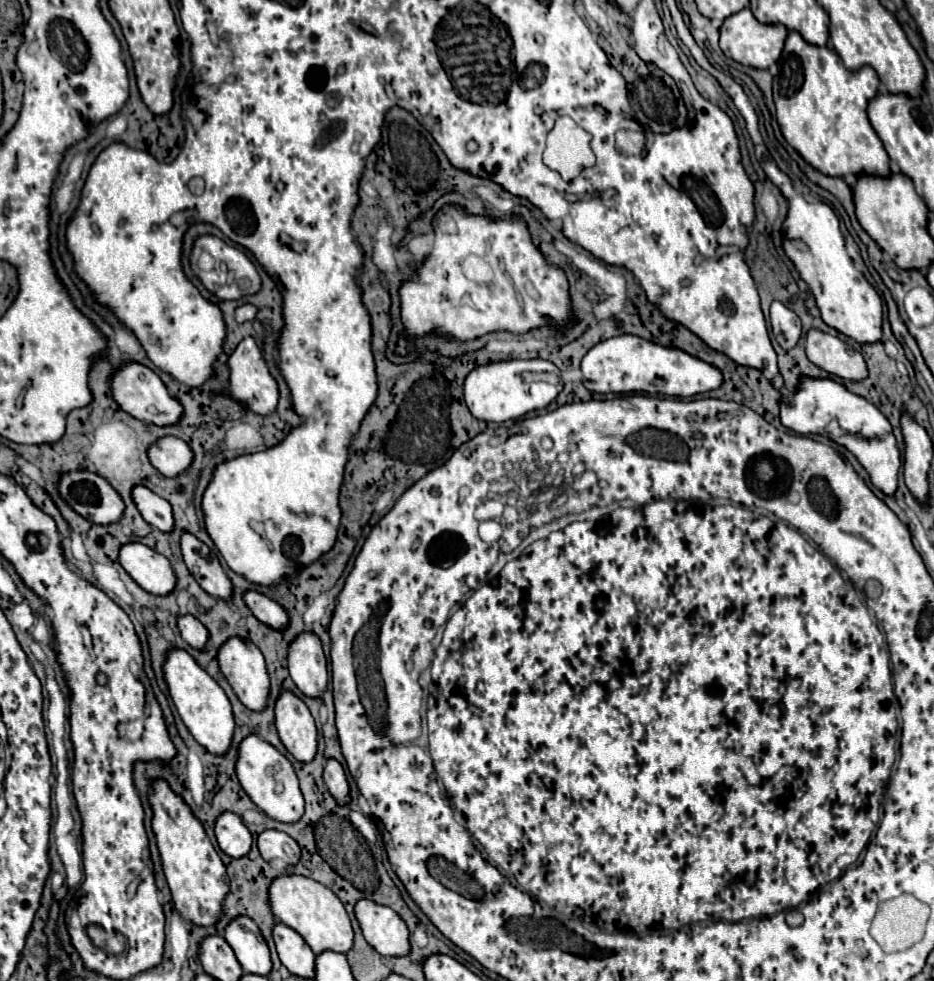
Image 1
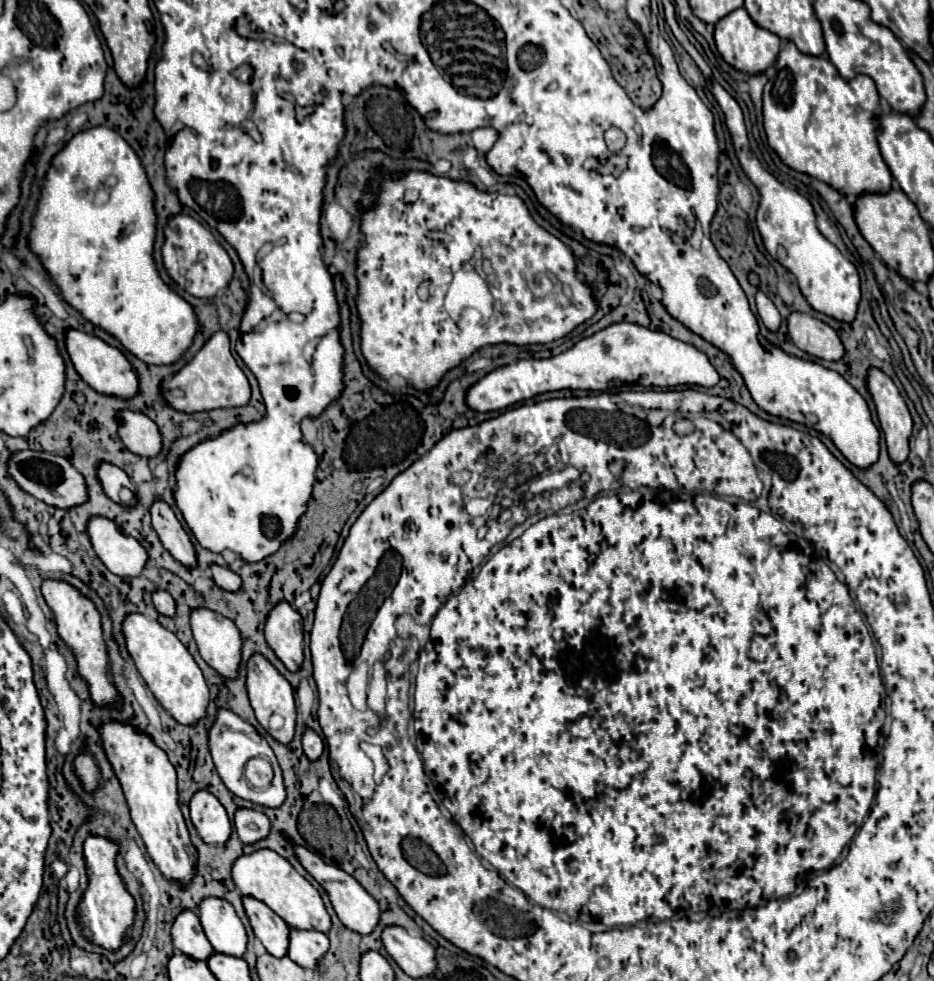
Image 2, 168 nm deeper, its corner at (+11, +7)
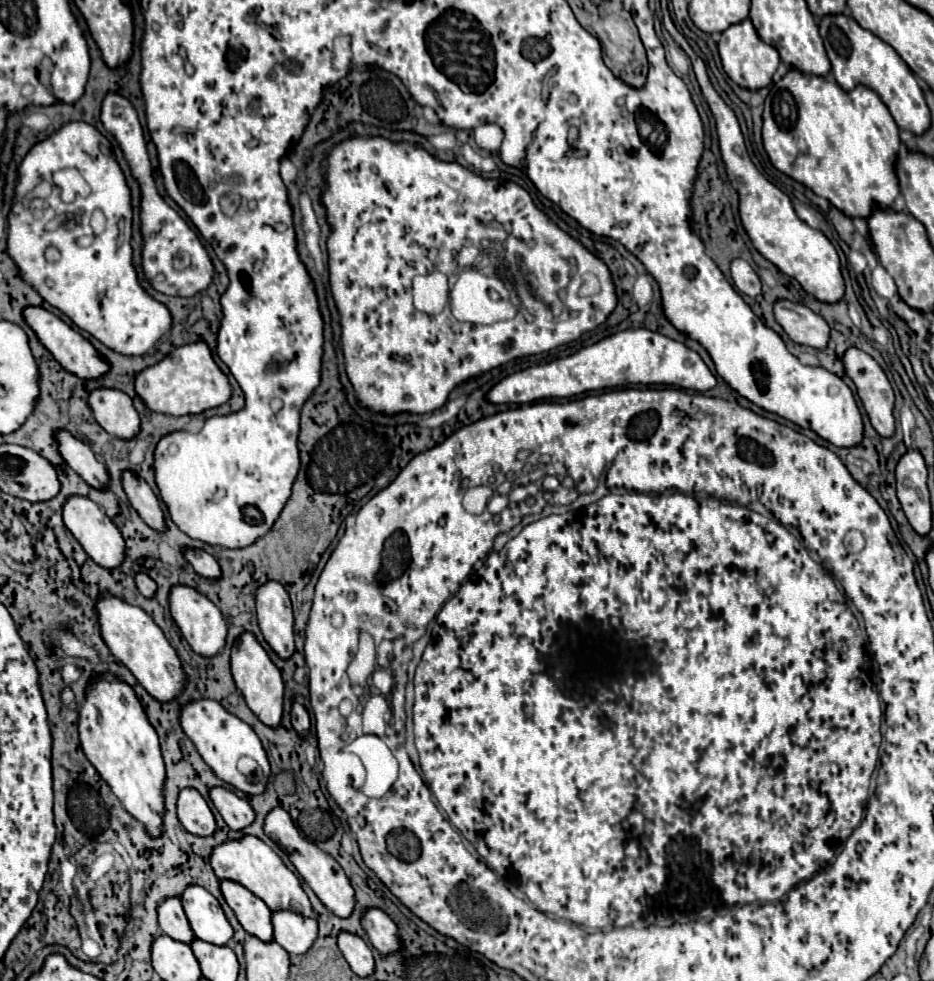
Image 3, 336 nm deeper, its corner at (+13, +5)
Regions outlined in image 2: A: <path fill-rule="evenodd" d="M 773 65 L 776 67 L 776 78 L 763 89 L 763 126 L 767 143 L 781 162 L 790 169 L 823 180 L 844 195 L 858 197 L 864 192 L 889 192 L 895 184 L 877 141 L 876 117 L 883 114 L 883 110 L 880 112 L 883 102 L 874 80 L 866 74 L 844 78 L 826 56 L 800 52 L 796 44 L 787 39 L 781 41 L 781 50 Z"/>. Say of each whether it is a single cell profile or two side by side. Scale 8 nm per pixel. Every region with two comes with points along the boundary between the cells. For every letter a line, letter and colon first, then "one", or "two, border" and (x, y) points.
A: one

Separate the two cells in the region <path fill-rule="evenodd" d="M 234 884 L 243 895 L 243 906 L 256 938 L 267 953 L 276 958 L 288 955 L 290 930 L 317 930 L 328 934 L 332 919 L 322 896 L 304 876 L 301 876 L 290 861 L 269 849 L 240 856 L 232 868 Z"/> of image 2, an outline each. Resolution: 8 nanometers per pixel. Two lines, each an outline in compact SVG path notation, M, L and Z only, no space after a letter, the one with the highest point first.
M262 849L250 855L240 856L232 868L232 879L243 897L260 900L270 910L276 912L293 930L317 930L328 934L332 929L332 919L322 896L304 876L301 876L290 861L269 849Z
M251 896L243 897L243 906L256 938L262 942L267 953L276 958L288 955L291 930L288 924L266 904Z

